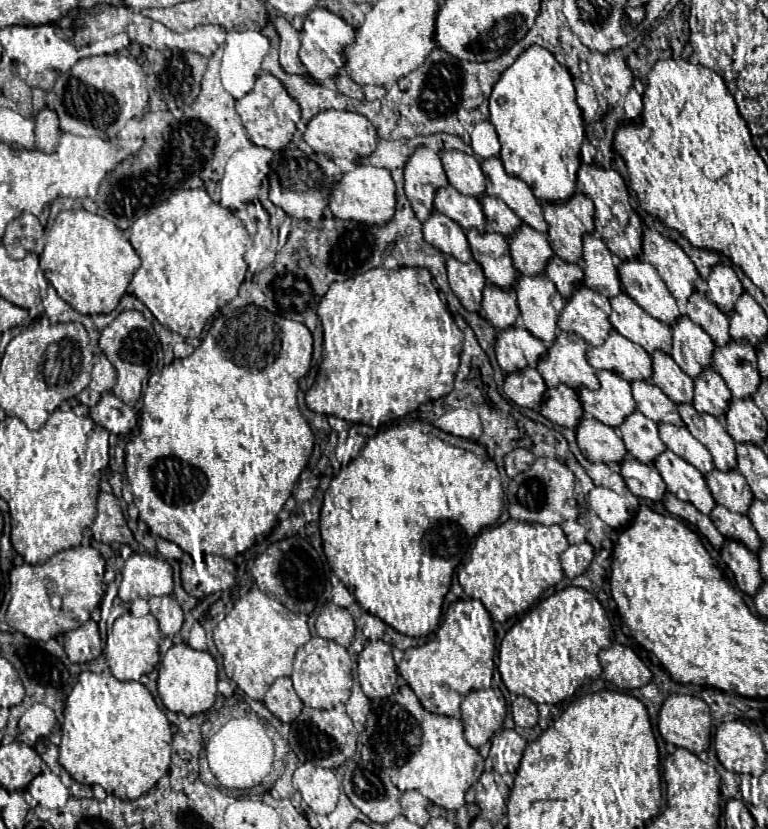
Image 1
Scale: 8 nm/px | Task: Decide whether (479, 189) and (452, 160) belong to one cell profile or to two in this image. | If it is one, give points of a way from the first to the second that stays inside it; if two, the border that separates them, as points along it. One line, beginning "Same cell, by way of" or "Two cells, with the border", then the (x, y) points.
Same cell, by way of (463, 175)

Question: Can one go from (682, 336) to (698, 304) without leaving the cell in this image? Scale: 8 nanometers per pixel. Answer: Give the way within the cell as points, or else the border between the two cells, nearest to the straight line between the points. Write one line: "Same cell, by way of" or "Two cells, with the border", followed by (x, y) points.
Two cells, with the border (683, 315), (688, 316), (693, 323), (703, 327), (716, 346)

